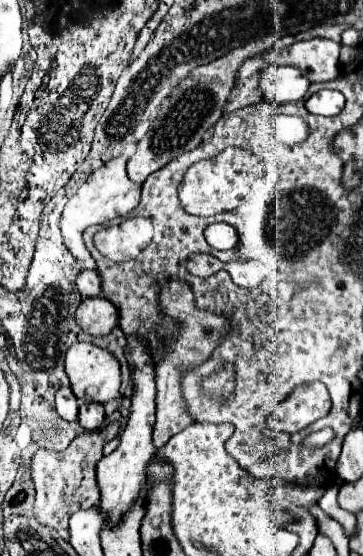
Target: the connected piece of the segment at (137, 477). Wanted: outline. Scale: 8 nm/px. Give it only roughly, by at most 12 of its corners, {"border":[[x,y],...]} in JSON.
{"border":[[136,337],[124,353],[134,397],[118,449],[98,461],[110,525],[140,499],[154,453],[154,367]]}

